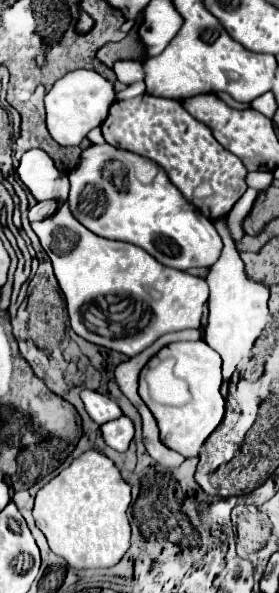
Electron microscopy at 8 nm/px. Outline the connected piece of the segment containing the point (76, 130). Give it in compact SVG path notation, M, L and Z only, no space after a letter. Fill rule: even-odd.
M78 69L67 73L64 78L60 78L52 86L52 90L44 98L44 102L46 102L46 124L48 124L50 136L60 146L78 146L92 128L100 126L106 120L108 108L115 99L116 92L112 84L102 80L102 76L93 70ZM102 92L104 92L104 106L94 108L92 104L98 102L98 94L102 94Z

